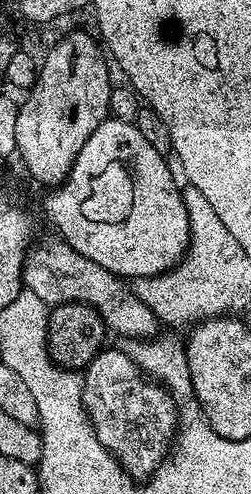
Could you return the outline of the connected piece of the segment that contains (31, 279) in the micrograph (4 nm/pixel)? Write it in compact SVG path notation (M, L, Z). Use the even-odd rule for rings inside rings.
M52 235L44 241L38 241L28 248L23 258L26 292L37 295L48 307L68 305L74 301L79 305L88 305L99 312L104 325L112 334L120 333L126 339L150 339L160 332L160 321L145 303L137 299L124 278L105 271L101 263L85 259L58 236Z

